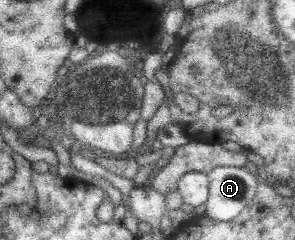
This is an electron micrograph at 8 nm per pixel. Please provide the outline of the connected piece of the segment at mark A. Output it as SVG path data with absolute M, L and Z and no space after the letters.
M215 166L206 173L209 180L204 216L218 222L232 220L256 196L260 176L246 167Z

